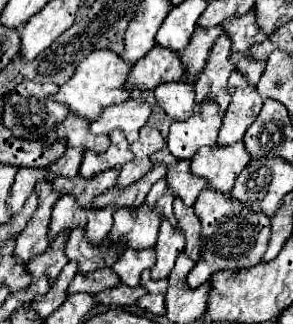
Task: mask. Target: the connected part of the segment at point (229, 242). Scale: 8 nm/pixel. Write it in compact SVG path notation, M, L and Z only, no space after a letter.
M205 187L197 197L195 213L203 225L203 253L187 277L189 287L199 287L207 283L215 271L253 267L263 259L271 235L271 221L267 215L247 211L247 207L243 207L237 199L231 199L231 195L219 195L219 191L211 191L211 187Z

